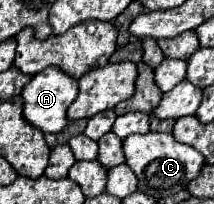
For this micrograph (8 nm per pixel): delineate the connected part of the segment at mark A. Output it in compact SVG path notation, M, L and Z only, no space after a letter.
M47 67L43 73L37 73L23 89L23 117L29 125L39 127L43 133L59 133L67 125L67 107L75 101L77 97L77 81L67 77L63 71L57 67Z

